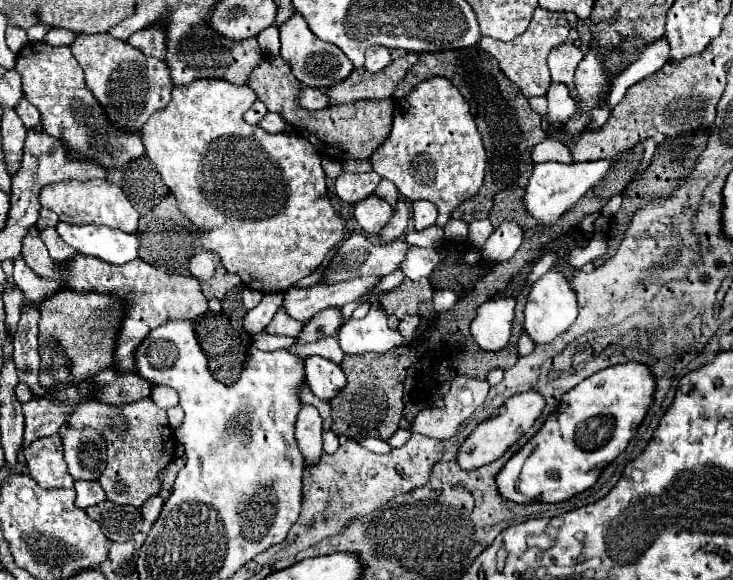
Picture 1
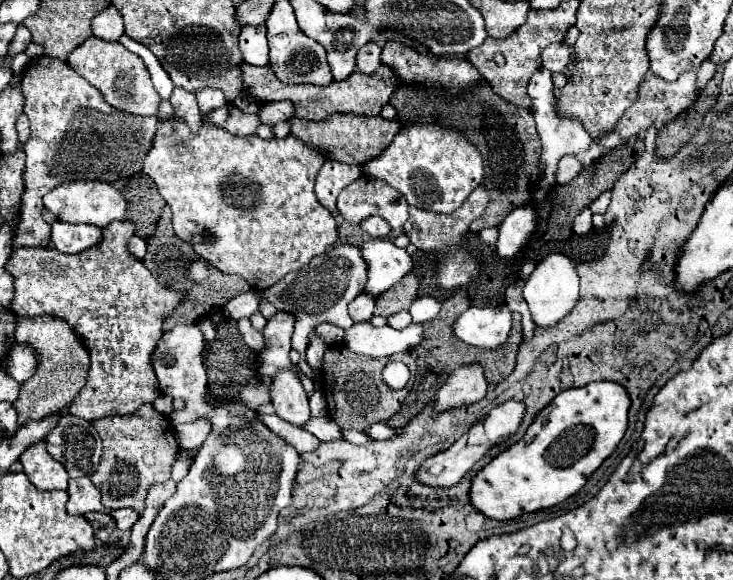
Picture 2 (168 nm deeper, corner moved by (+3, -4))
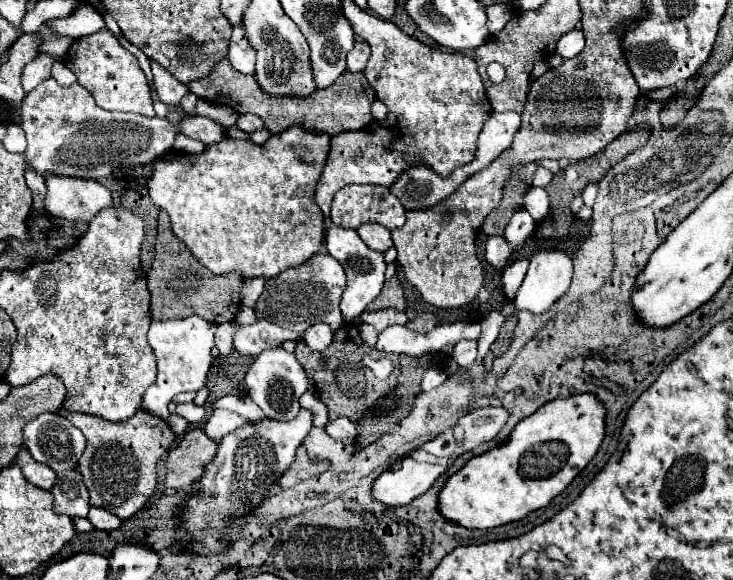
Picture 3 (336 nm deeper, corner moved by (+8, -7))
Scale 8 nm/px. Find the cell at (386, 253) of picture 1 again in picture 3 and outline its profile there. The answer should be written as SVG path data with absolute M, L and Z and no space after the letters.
M314 254L304 264L284 270L276 278L268 278L264 292L260 294L254 312L258 318L266 318L282 328L306 332L314 322L328 322L332 330L338 330L344 320L340 316L340 296L346 287L344 268L330 254Z

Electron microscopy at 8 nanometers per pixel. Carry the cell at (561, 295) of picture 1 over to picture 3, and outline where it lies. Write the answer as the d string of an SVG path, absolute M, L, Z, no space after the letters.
M542 250L532 254L528 274L514 300L516 310L542 314L568 290L570 280L572 258L566 252Z

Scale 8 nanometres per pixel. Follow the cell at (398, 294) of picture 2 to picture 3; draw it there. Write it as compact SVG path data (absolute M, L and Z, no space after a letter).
M396 276L384 284L382 292L372 300L372 304L368 304L366 310L370 312L370 310L380 310L380 308L396 308L396 310L406 308L404 290L402 290L402 284L398 282Z

